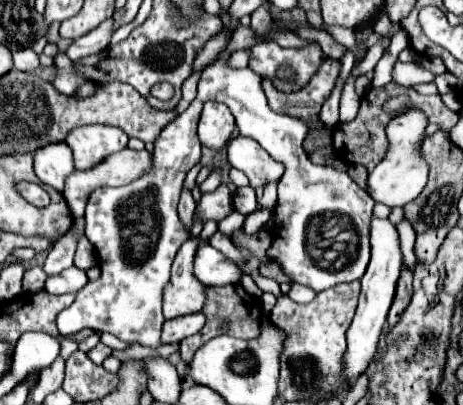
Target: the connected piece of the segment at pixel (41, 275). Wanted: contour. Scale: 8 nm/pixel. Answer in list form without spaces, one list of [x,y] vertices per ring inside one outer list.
[[[35,266],[27,270],[22,280],[22,289],[26,293],[33,294],[44,289],[47,275],[41,266]]]

